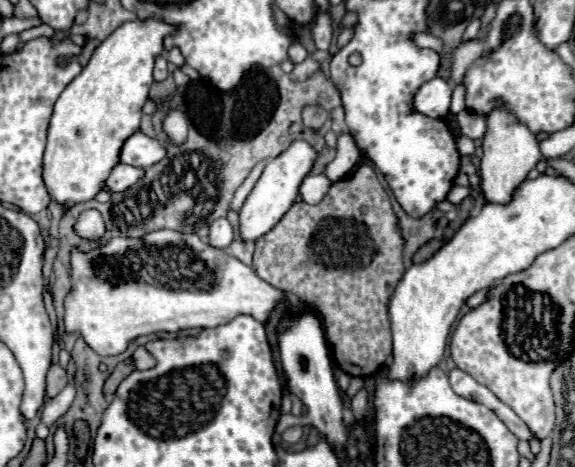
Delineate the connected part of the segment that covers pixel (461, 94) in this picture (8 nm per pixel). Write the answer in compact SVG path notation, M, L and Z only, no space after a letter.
M456 85L456 87L454 87L454 95L452 95L450 113L460 113L460 111L466 107L466 105L464 105L464 97L466 97L464 85Z

